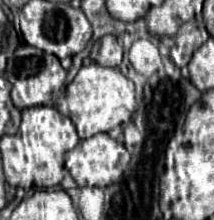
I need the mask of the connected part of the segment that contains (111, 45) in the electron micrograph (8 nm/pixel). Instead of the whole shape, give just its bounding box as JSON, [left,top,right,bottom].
[91,35,123,67]

